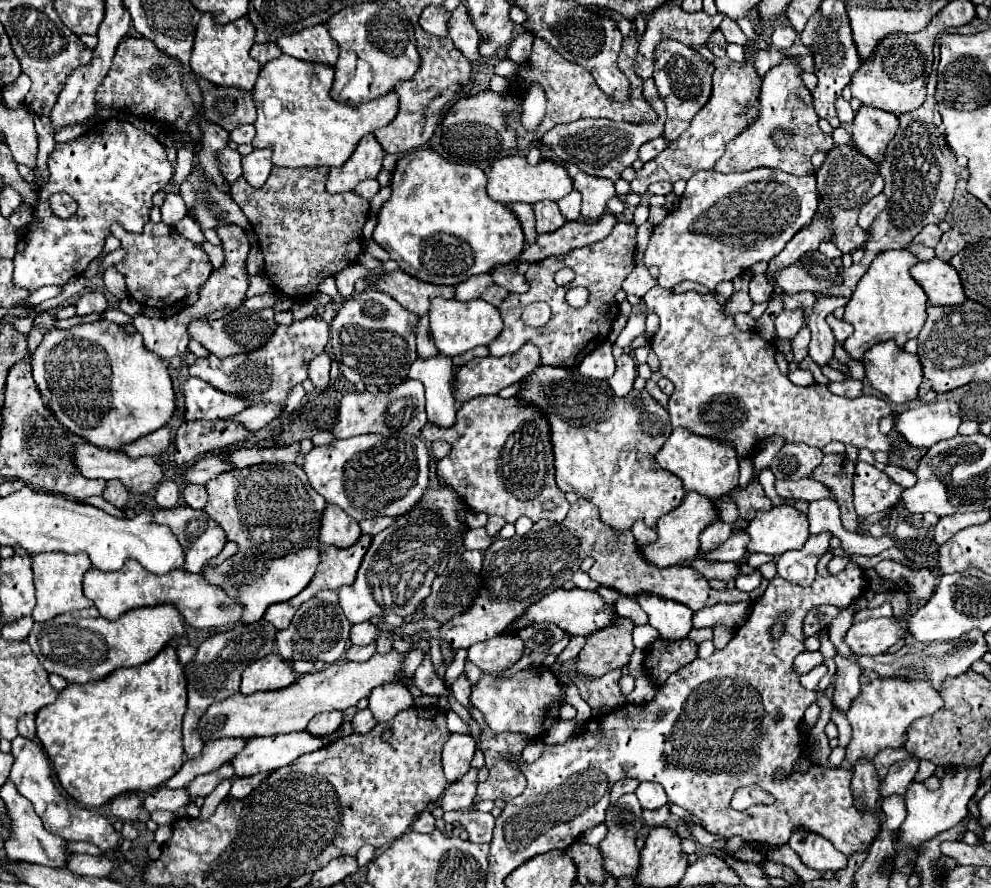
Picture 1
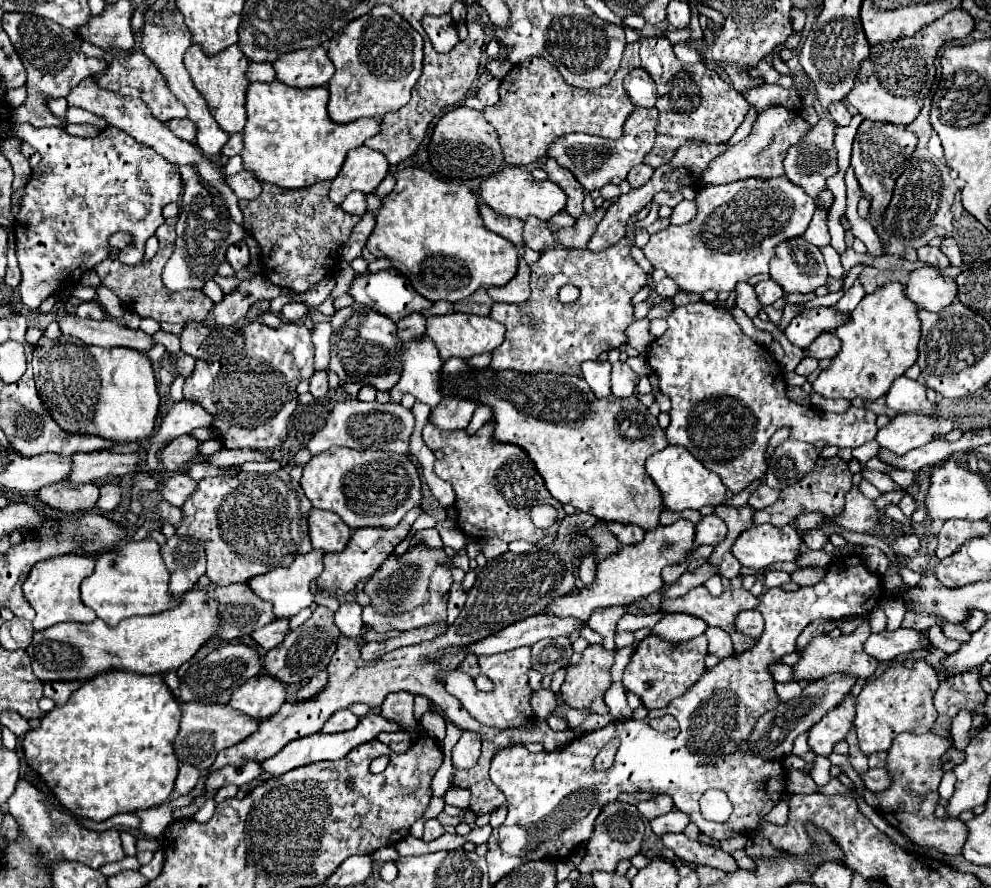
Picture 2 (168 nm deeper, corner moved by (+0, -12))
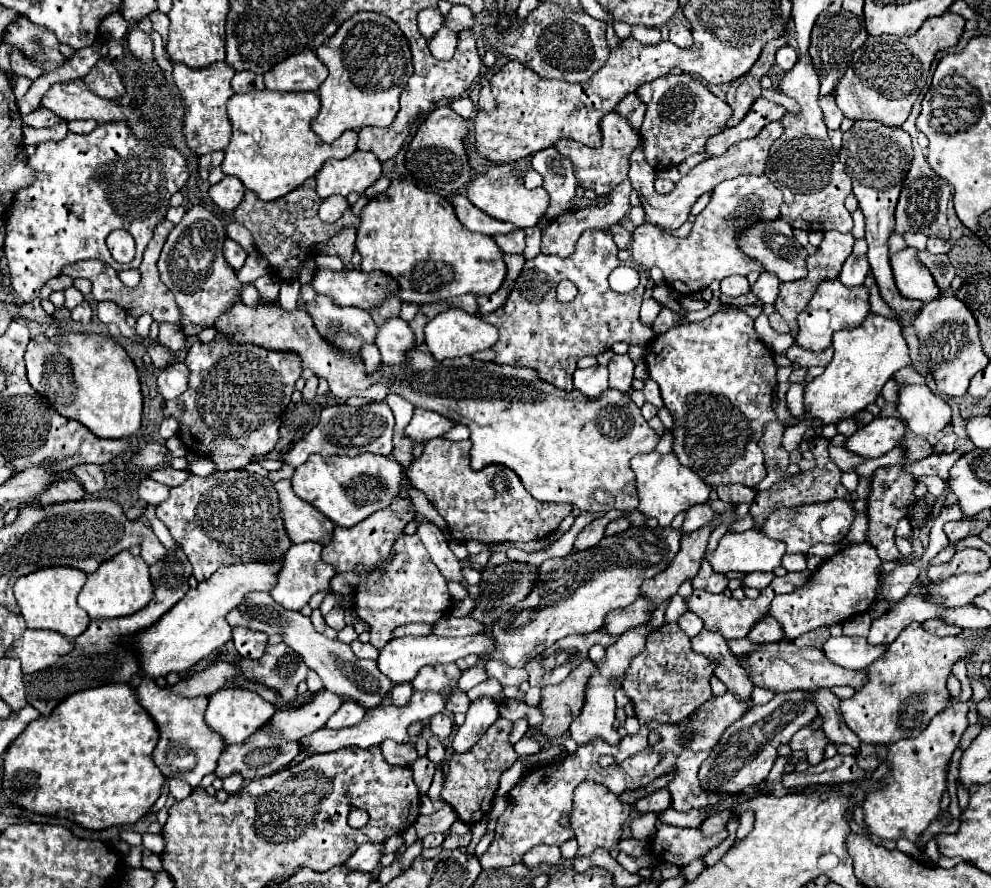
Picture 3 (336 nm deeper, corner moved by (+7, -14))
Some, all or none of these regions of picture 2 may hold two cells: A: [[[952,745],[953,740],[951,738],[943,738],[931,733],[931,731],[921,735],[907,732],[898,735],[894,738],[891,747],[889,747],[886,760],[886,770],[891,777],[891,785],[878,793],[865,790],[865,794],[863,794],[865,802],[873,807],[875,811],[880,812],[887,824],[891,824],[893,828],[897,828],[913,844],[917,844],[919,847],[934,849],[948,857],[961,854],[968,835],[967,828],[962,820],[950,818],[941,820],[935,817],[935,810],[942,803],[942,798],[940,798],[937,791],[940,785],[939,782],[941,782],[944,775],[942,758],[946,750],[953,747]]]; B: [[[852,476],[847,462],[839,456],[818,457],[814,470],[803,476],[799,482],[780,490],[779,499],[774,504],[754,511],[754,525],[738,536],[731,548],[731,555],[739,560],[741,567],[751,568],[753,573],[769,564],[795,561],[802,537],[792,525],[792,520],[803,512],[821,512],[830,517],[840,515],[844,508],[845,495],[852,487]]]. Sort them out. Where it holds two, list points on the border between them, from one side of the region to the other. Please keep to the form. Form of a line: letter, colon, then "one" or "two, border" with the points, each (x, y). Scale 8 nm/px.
A: one
B: two, border (791, 523), (780, 526), (771, 523), (758, 523), (754, 525)

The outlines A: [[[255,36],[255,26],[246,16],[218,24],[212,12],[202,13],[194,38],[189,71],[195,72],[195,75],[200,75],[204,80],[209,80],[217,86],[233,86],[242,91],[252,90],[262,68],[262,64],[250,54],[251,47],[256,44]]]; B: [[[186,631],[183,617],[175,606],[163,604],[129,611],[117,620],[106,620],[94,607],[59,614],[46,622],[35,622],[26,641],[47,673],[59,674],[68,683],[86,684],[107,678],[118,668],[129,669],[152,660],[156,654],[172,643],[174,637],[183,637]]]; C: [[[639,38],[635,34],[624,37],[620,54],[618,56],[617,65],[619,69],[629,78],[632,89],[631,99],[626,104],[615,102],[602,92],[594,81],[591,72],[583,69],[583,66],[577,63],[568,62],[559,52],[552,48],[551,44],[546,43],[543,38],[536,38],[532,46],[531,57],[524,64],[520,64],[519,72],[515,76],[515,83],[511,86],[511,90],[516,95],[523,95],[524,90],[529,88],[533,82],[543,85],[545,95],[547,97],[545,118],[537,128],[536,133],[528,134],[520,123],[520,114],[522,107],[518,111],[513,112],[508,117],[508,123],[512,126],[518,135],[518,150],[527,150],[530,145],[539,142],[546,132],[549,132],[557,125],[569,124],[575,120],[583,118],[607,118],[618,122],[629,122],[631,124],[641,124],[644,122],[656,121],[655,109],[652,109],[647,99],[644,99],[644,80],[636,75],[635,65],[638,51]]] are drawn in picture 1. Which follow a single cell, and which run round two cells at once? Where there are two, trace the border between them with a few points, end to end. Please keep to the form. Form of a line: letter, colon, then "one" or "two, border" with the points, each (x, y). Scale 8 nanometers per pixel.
A: one
B: one
C: one

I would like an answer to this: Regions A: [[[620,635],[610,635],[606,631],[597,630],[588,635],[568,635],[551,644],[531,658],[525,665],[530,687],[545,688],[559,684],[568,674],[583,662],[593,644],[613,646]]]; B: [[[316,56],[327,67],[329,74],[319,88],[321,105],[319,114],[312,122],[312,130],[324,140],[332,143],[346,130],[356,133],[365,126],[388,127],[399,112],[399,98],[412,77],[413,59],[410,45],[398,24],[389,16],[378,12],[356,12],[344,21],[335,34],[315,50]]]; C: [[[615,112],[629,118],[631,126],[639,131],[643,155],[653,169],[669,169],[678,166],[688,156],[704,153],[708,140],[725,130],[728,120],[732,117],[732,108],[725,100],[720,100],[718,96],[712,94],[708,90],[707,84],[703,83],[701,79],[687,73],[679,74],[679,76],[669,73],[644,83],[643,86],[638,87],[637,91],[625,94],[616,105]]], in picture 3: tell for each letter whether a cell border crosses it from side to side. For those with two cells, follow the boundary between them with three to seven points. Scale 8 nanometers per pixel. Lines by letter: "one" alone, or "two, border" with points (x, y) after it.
A: one
B: one
C: two, border (637, 91), (646, 106), (639, 131)

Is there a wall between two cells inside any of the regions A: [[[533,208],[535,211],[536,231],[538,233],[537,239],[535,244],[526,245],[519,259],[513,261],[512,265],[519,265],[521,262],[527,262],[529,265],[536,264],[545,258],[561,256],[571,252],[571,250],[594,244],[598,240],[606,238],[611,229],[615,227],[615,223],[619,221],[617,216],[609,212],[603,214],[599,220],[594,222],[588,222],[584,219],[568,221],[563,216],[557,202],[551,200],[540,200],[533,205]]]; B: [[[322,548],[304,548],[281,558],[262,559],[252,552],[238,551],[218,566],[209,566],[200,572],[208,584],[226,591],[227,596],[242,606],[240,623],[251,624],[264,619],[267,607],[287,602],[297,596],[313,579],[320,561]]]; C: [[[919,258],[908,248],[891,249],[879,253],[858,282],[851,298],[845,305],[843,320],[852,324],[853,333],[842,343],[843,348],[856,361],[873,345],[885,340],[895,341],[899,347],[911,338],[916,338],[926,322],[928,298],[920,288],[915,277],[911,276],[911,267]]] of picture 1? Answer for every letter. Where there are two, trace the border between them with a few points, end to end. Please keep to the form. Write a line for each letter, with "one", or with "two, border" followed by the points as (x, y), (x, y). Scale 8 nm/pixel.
A: two, border (567, 221), (553, 231), (538, 234)
B: one
C: one

